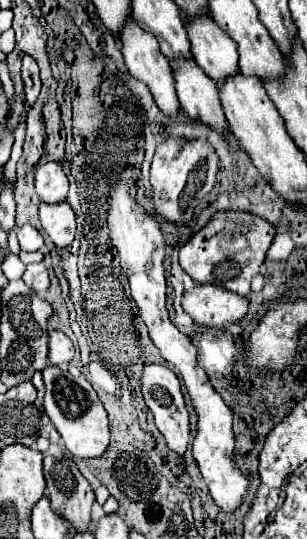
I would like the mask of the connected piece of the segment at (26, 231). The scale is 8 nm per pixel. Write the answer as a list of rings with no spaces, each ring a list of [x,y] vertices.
[[[31,225],[19,227],[17,229],[17,237],[19,237],[19,243],[21,243],[23,251],[39,251],[43,247],[41,233],[35,227],[31,227]]]

